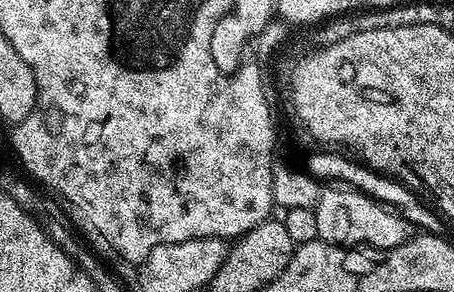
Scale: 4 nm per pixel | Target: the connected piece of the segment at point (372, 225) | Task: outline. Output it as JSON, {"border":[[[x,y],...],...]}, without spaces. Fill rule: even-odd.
{"border":[[[321,188],[315,211],[318,215],[318,238],[331,245],[389,249],[406,243],[414,235],[414,226],[400,212],[389,211],[383,204],[356,188]]]}

